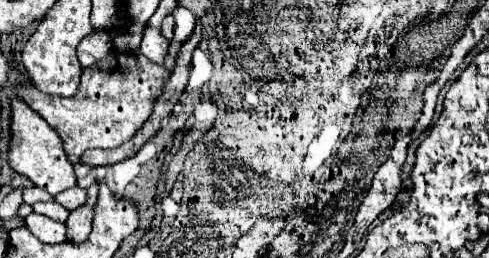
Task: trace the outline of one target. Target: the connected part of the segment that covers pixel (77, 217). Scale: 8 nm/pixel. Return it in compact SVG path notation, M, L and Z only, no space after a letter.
M98 184L90 186L88 188L88 204L70 212L70 218L66 220L66 226L68 226L68 240L70 242L84 242L92 230L92 216L94 216L94 204L96 204L96 198L98 198Z

